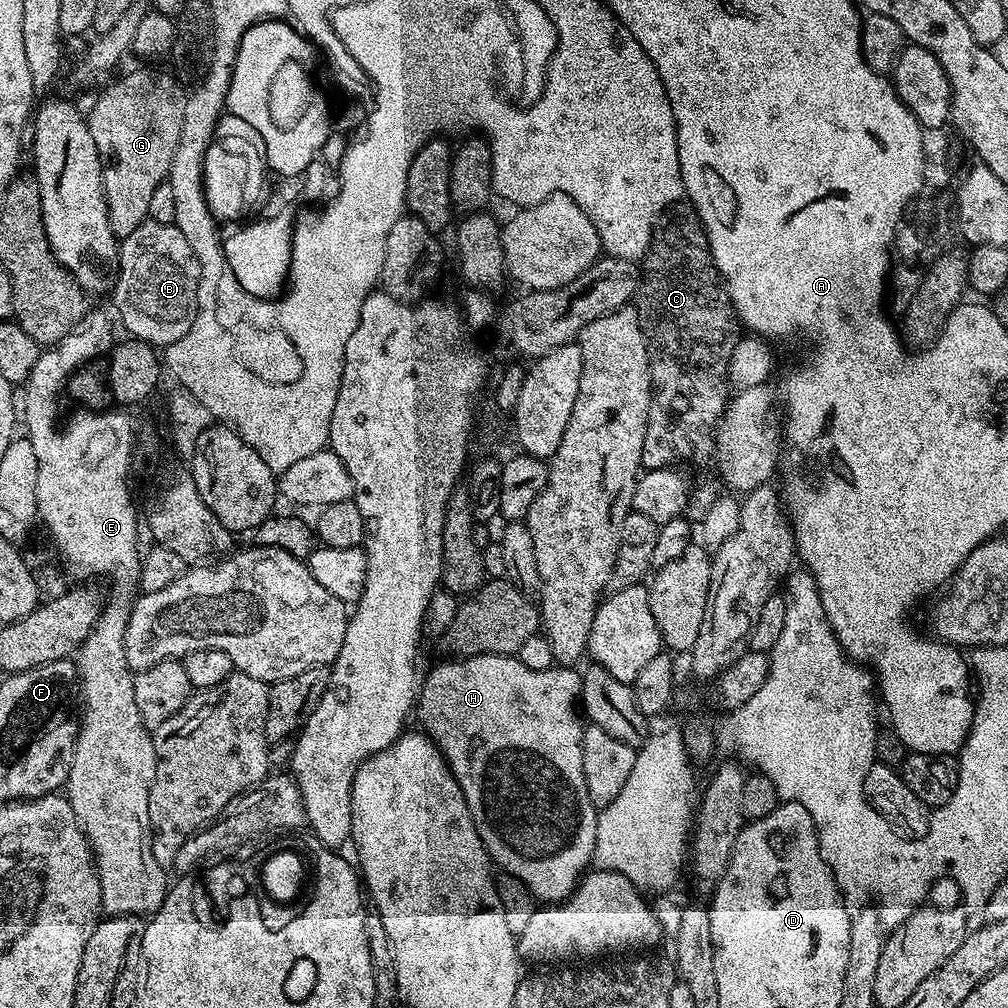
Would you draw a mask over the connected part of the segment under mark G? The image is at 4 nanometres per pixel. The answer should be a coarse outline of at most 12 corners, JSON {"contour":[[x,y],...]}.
{"contour":[[148,68],[87,113],[118,238],[171,173],[186,92]]}

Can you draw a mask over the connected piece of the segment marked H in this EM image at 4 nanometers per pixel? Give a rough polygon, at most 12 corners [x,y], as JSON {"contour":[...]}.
{"contour":[[448,658],[419,685],[499,871],[592,864],[581,673]]}

